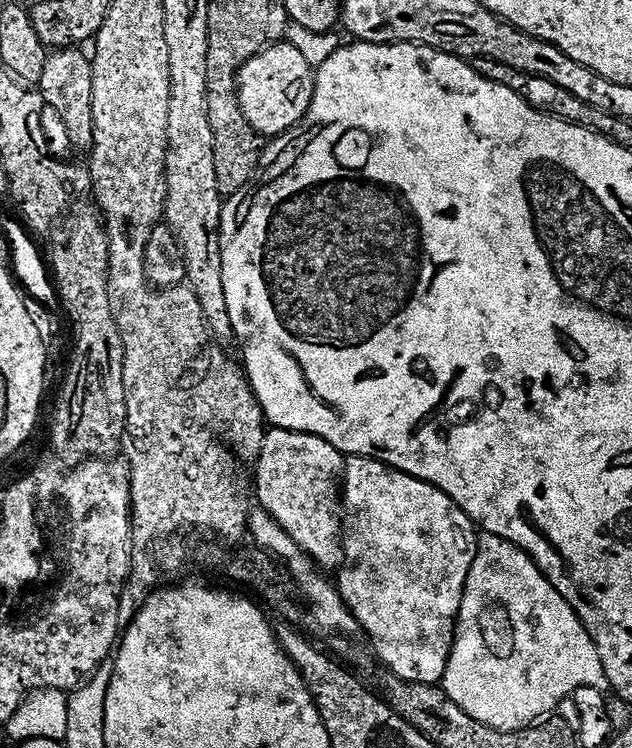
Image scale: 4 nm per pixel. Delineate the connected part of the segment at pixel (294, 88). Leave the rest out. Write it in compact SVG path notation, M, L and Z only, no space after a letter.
M281 42L250 58L240 68L238 95L246 122L261 137L275 138L299 124L308 112L316 85L314 67L302 56L295 43Z

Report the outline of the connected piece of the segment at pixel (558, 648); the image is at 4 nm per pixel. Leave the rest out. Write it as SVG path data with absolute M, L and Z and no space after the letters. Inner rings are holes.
M485 535L476 545L474 566L470 570L468 581L466 582L466 590L464 591L462 606L460 607L460 617L456 619L456 641L452 643L452 661L448 663L448 669L442 681L442 687L446 695L462 710L466 710L466 714L470 714L470 718L474 718L480 724L485 724L486 727L495 728L500 732L516 732L529 725L543 721L549 714L555 713L559 709L556 707L564 699L567 701L580 687L607 689L609 687L608 680L604 673L602 662L599 660L593 633L590 631L588 624L587 628L580 621L579 614L572 607L573 605L570 601L557 595L556 591L550 587L547 575L541 572L536 561L530 559L527 552L522 551L521 548L517 548L516 545L510 544L502 538Z

